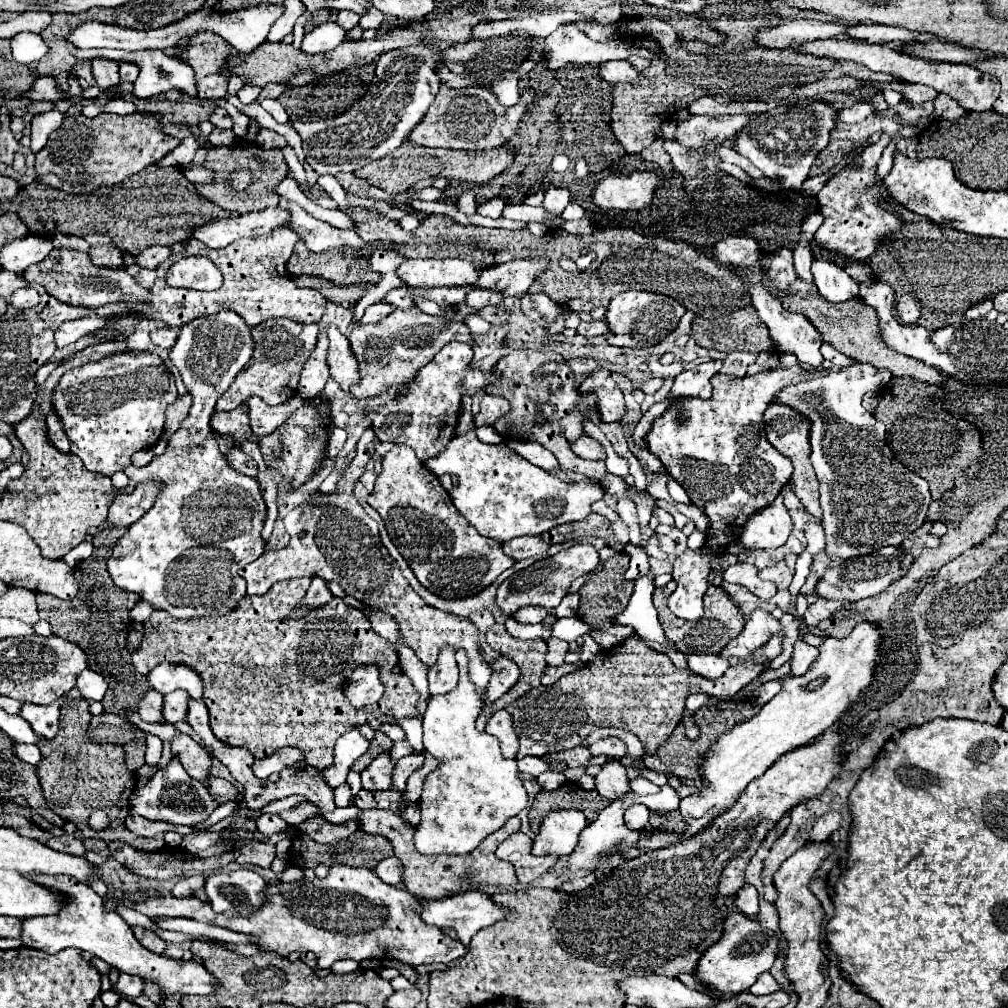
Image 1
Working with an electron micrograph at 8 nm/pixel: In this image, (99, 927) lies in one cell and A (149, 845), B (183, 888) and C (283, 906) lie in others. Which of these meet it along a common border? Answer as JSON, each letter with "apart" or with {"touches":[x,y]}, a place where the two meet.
{"A":"apart","B":"apart","C":{"touches":[107,910]}}

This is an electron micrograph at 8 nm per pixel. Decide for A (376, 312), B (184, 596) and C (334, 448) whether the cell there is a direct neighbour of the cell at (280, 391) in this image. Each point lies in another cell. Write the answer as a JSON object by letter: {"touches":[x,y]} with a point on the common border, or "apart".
{"A":"apart","B":{"touches":[239,371]},"C":"apart"}

